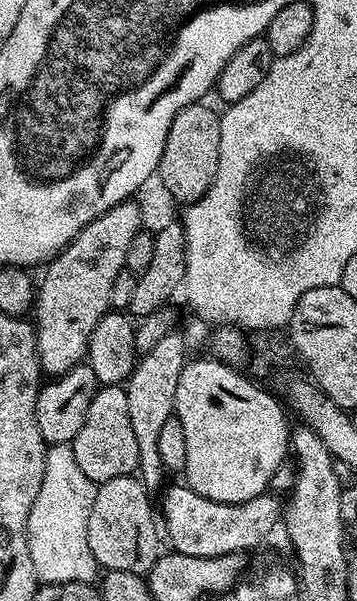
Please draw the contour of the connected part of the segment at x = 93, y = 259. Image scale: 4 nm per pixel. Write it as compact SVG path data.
M134 201L119 203L101 217L97 217L75 240L46 264L43 283L38 284L33 308L35 349L42 374L47 377L64 375L84 362L89 337L97 321L112 310L109 292L117 273L125 270L125 253L143 226L141 213Z

